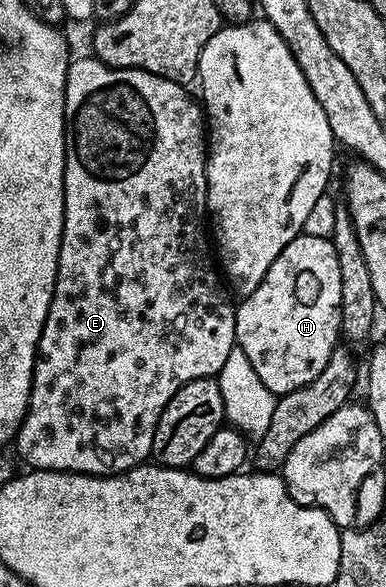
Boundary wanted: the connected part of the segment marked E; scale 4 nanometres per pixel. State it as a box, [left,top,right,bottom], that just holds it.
[16,56,235,474]

